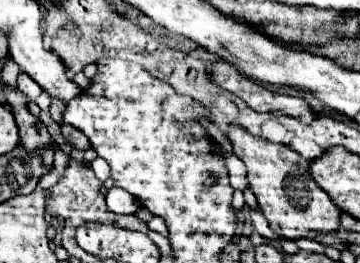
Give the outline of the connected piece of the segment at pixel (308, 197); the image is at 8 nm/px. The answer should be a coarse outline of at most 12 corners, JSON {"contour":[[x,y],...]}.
{"contour":[[228,127],[270,227],[286,239],[338,229],[310,161]]}

